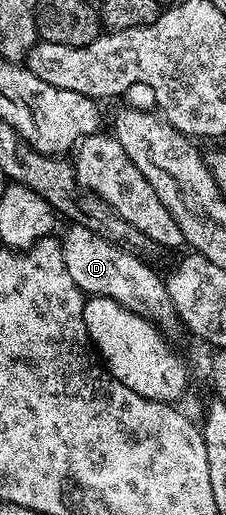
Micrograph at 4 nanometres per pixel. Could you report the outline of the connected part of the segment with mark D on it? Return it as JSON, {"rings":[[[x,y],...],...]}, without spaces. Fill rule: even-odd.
{"rings":[[[70,224],[68,228],[65,237],[62,236],[61,239],[62,256],[65,257],[69,277],[72,277],[85,295],[99,295],[115,300],[130,312],[150,319],[164,332],[171,333],[175,327],[178,328],[178,312],[169,297],[167,284],[161,275],[159,277],[156,271],[149,267],[151,265],[146,260],[133,257],[125,250],[110,245],[109,241],[84,226]]]}

